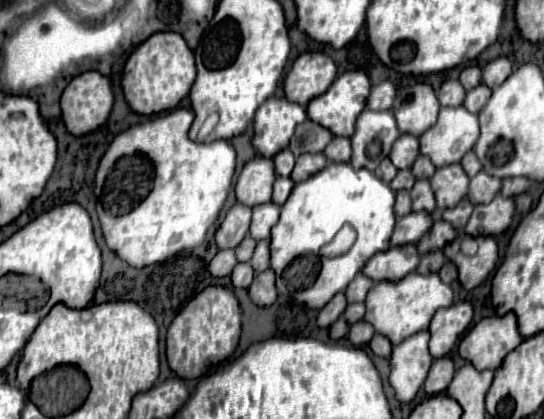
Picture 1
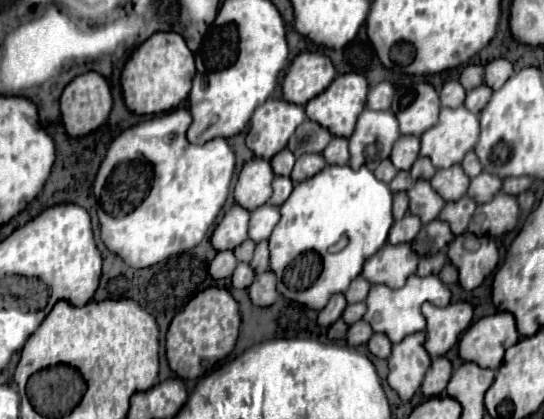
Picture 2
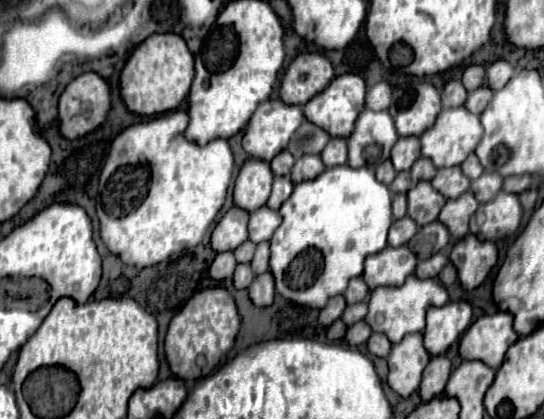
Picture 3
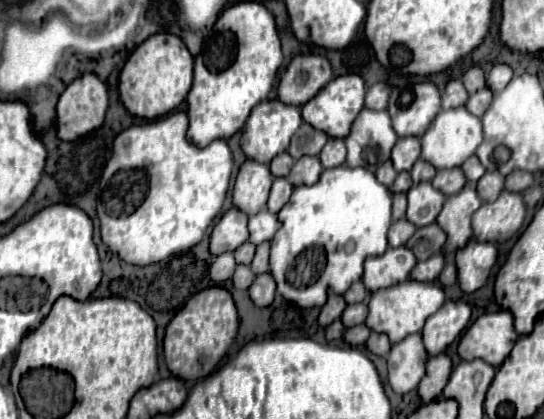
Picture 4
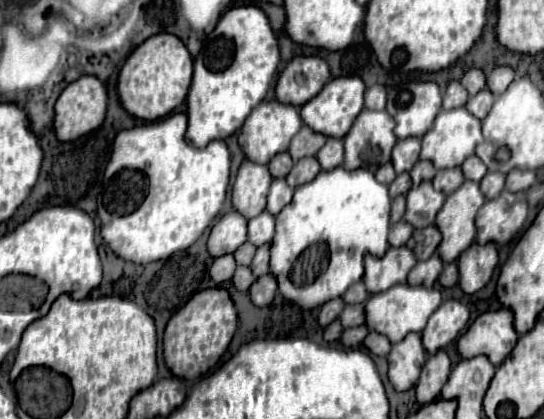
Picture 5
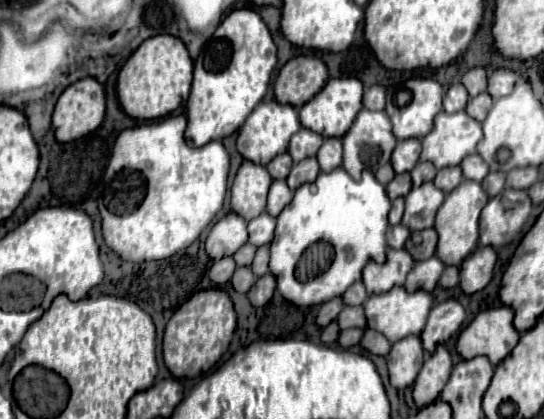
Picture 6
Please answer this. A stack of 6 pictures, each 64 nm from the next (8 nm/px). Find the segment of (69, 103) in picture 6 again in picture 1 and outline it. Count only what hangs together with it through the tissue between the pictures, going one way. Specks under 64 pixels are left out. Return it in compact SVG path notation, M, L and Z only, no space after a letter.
M84 72L62 94L62 118L70 134L82 136L100 128L112 110L114 94L100 72Z

